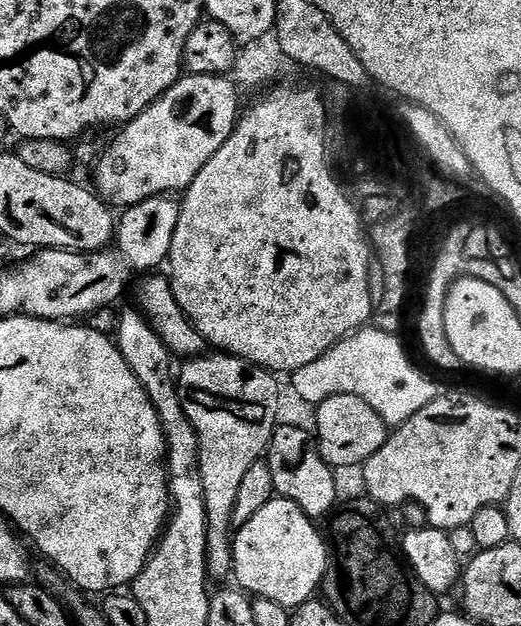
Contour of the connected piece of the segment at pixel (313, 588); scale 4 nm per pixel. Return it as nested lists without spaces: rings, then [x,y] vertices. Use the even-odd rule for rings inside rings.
[[[274,497],[255,517],[247,521],[247,525],[236,528],[233,537],[233,575],[237,579],[236,586],[253,597],[267,601],[275,601],[275,605],[283,605],[290,609],[301,607],[318,594],[325,582],[325,570],[329,560],[329,548],[325,546],[324,534],[318,524],[310,519],[295,501]]]

